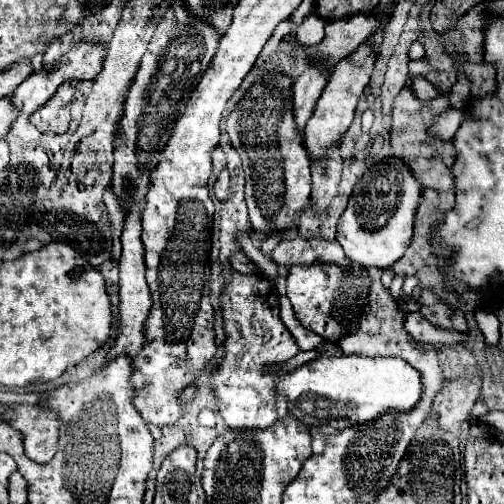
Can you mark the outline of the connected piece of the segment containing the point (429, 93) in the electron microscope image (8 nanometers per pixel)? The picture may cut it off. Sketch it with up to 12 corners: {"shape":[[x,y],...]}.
{"shape":[[414,75],[408,87],[416,99],[432,101],[436,89],[422,75]]}

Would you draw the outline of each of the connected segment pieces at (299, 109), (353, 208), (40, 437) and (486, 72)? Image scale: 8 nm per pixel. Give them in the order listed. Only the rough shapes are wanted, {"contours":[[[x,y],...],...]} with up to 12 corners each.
{"contours":[[[314,65],[294,81],[292,105],[304,131],[328,75]],[[372,165],[338,221],[354,265],[388,269],[412,239],[420,185]],[[4,405],[24,451],[48,463],[58,451],[60,417],[42,405]],[[466,65],[472,97],[494,89],[492,65]]]}

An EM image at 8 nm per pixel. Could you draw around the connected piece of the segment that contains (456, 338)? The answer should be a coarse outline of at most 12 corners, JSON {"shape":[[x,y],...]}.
{"shape":[[418,311],[404,329],[418,343],[454,345],[464,333],[432,327]]}

